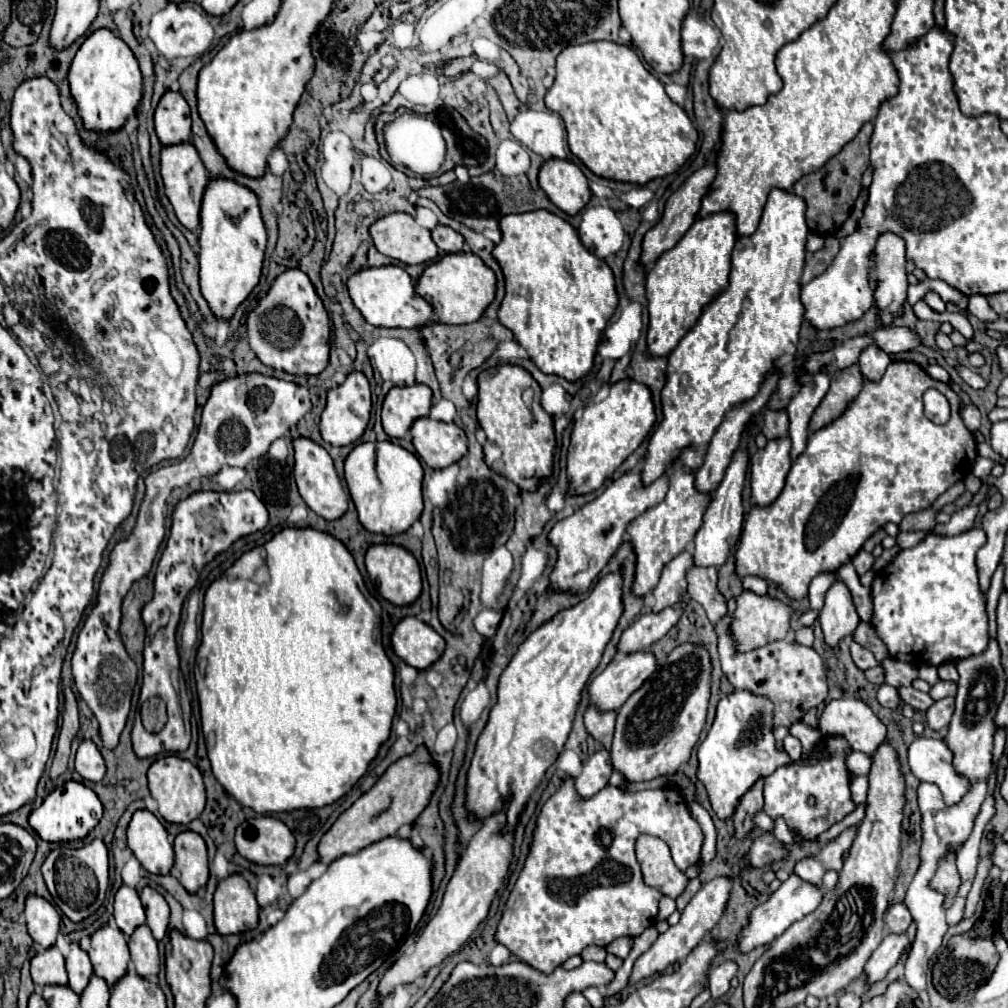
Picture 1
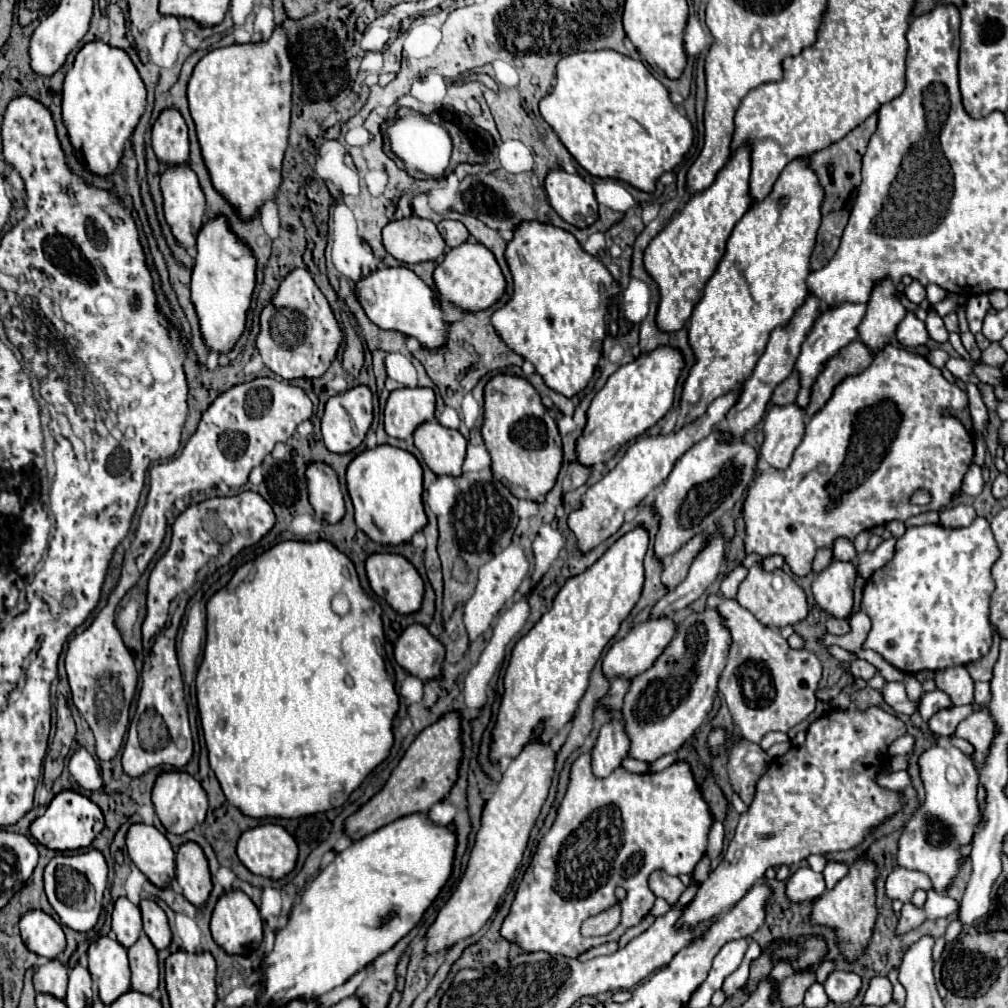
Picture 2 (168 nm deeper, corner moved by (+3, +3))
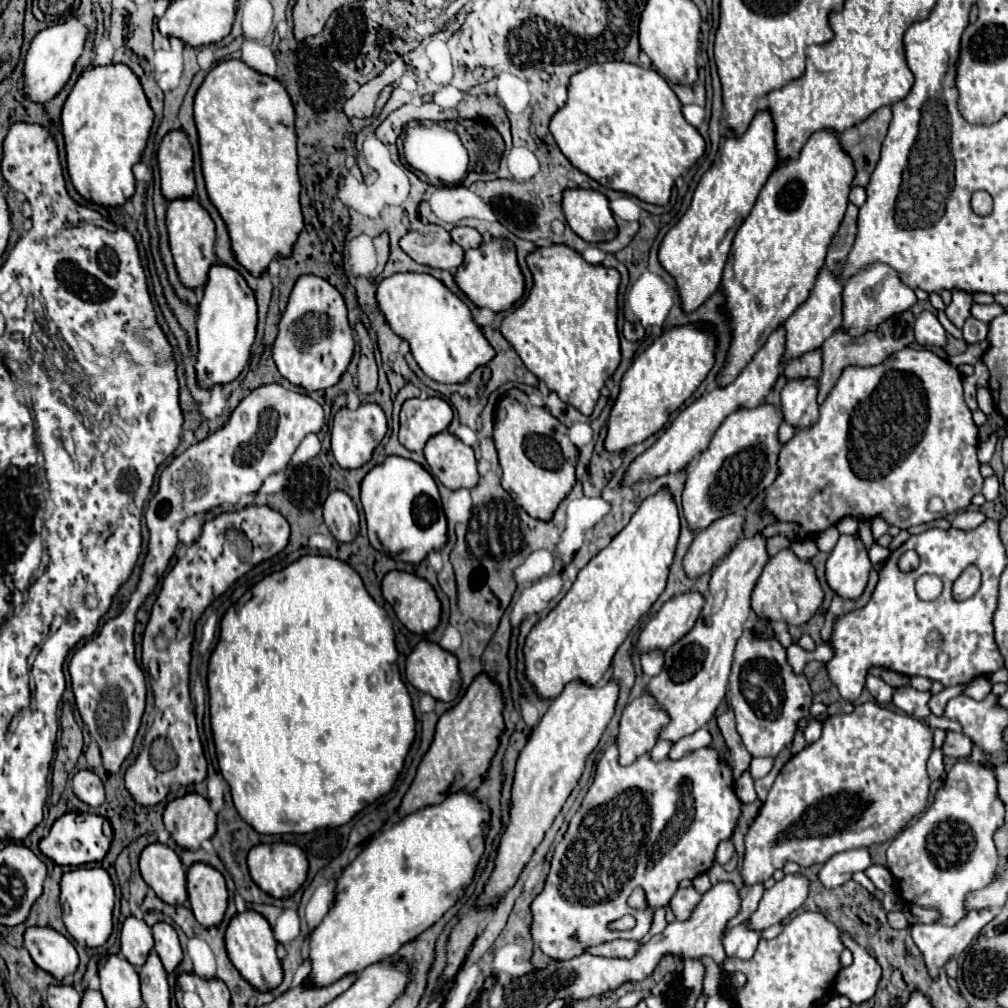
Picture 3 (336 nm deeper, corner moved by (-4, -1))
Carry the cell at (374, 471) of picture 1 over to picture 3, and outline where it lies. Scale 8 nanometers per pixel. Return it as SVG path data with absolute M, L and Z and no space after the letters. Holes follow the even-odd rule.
M388 456L382 464L376 464L364 476L364 480L360 484L360 500L362 500L364 514L366 514L368 538L376 550L388 552L390 556L394 556L402 562L418 564L420 560L424 560L424 556L430 550L440 550L446 544L446 516L442 512L442 502L440 502L436 482L418 462L400 458L400 456Z

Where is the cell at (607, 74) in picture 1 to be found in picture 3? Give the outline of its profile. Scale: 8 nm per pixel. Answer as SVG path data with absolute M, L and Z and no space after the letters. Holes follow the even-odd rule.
M612 60L612 62L604 62L604 64L590 64L586 66L584 70L576 72L572 78L570 78L570 86L568 86L568 100L566 104L552 116L550 120L550 132L556 140L556 144L560 146L560 150L564 152L564 156L578 168L582 170L584 174L588 174L592 180L600 182L602 186L606 188L612 188L612 190L618 190L618 192L626 192L626 194L632 194L644 202L650 202L650 204L668 204L670 200L670 192L672 192L672 186L674 186L674 180L686 172L702 154L704 154L704 138L700 136L700 132L686 122L686 118L682 116L682 104L680 100L676 98L676 94L672 92L672 88L668 86L668 82L656 72L656 70L644 70L640 68L638 64L630 64L630 62L624 62L624 60Z

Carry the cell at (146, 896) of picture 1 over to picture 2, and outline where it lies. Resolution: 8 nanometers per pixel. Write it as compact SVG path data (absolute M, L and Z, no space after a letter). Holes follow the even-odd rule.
M141 900L139 904L143 914L143 930L149 936L151 944L157 950L165 950L171 944L171 930L165 912L151 900Z

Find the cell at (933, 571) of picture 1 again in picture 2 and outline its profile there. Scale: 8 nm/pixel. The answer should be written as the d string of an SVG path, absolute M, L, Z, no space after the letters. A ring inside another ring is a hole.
M975 518L967 528L943 528L941 524L907 528L905 536L897 540L895 556L883 568L879 568L865 584L861 612L865 612L873 626L863 642L865 650L875 650L891 666L901 672L915 674L921 670L945 670L953 666L967 666L983 658L991 644L989 624L989 600L993 594L991 568L997 562L999 550L985 518Z

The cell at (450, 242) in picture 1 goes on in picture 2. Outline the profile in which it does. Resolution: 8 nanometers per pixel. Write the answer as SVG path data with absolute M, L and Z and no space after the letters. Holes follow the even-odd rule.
M441 220L437 224L437 228L449 248L455 248L455 246L467 242L467 238L469 238L469 230L457 220Z

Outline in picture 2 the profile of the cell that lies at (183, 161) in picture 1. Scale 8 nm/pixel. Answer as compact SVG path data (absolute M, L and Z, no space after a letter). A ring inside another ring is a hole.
M171 166L165 168L161 174L161 192L163 192L163 212L165 220L171 226L171 232L179 246L185 250L195 246L197 234L203 226L203 216L205 216L205 194L197 182L197 176L191 168L187 166Z

